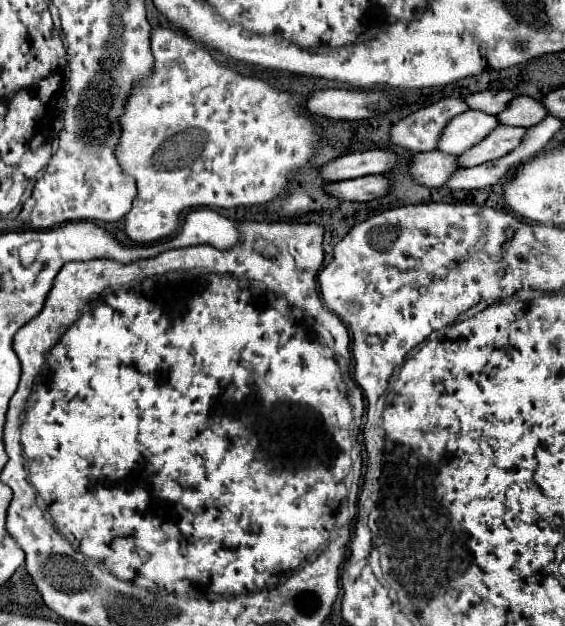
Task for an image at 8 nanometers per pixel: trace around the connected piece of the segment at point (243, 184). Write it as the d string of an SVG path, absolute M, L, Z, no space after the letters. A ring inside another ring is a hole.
M155 28L151 34L151 50L155 56L155 70L153 76L141 80L133 92L129 94L127 106L125 106L125 114L121 116L121 142L117 146L117 158L119 164L123 168L123 172L127 172L129 176L135 178L137 182L137 196L133 200L133 208L129 210L129 214L125 216L125 232L133 242L139 244L151 244L151 242L159 242L161 238L167 238L169 234L175 232L179 218L183 210L187 208L197 208L197 206L215 206L215 208L237 208L237 206L253 206L253 204L263 204L269 202L281 194L287 192L287 182L289 178L303 166L309 164L319 134L315 132L313 122L307 118L307 114L303 114L303 106L301 106L301 96L295 94L287 94L281 92L277 88L273 88L269 82L255 78L255 76L241 76L225 66L221 66L203 46L195 44L191 38L187 38L181 32L173 32L171 28Z

